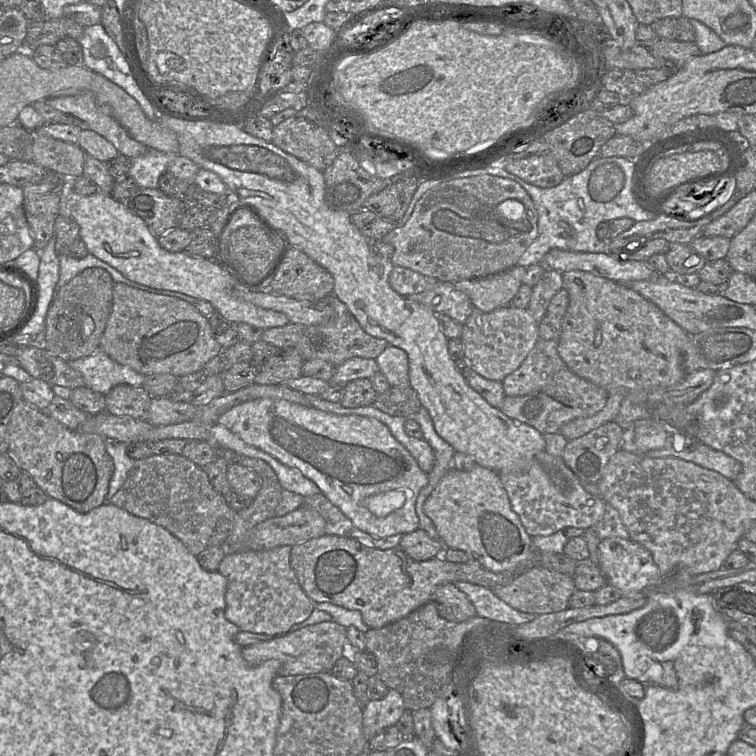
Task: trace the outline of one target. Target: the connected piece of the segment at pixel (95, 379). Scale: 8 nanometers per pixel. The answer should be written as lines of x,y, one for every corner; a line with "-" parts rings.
101,349
90,356
69,361
68,365
80,373
85,387
104,395
120,384
143,387
146,378
129,366
112,360

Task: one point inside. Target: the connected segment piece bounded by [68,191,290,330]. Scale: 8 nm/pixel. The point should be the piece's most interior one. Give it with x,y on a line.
110,231

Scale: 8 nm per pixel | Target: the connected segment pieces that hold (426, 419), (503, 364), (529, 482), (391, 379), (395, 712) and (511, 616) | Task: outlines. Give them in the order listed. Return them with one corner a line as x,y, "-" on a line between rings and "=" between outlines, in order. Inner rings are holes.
421,407
421,409
410,418
414,419
420,425
423,439
427,441
433,449
435,463
433,469
428,473
428,484
435,488
447,471
452,468
455,450
435,431
433,421
426,408
=
511,305
491,312
483,312
474,307
461,336
465,347
464,358
472,371
501,383
522,364
538,340
538,324
528,309
518,309
=
538,453
523,472
498,473
513,511
531,536
549,536
569,527
587,530
599,523
607,503
587,492
562,457
=
388,345
376,358
376,362
379,372
386,377
390,387
410,385
409,360
404,350
=
389,689
382,699
370,699
362,708
362,727
367,741
371,740
384,728
396,725
404,710
404,699
395,689
=
462,581
453,584
468,596
480,617
510,625
522,625
538,616
514,609
489,588

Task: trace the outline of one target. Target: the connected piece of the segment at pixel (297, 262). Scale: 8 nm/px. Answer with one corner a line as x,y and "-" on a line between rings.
291,247
265,291
301,301
319,301
333,295
334,279
301,250

